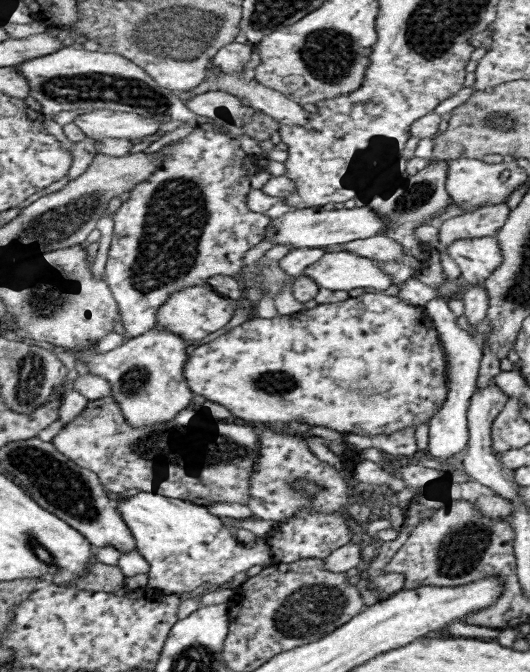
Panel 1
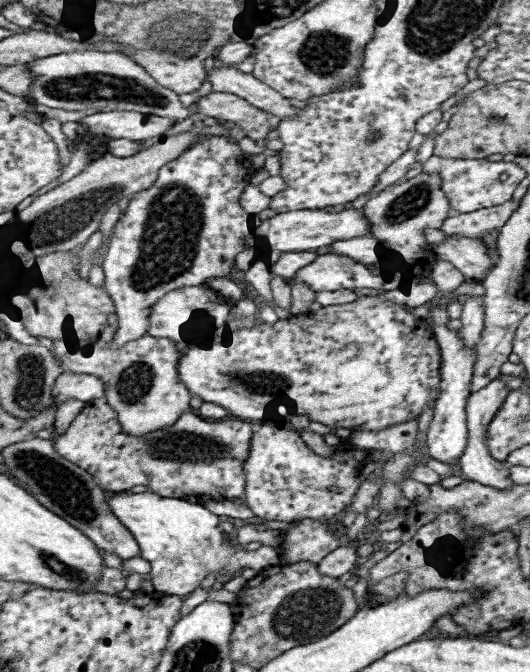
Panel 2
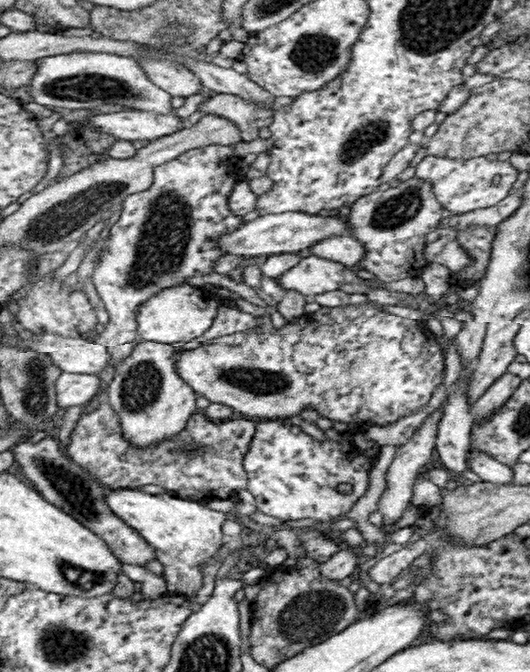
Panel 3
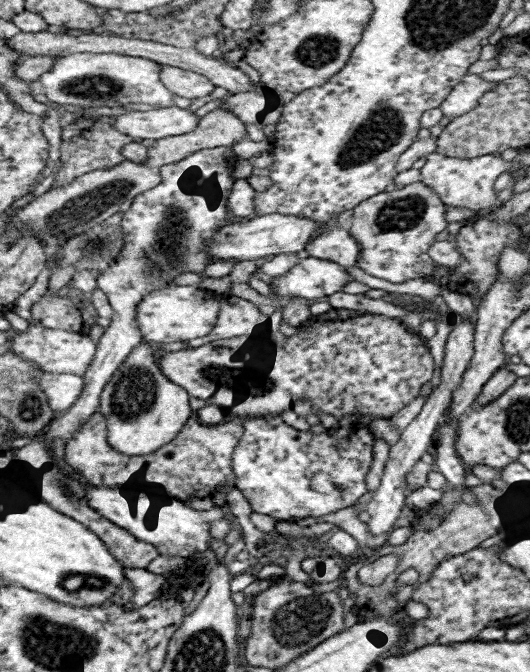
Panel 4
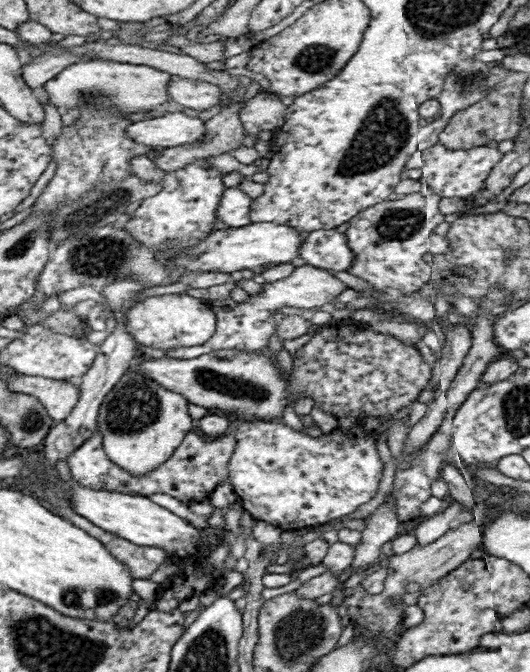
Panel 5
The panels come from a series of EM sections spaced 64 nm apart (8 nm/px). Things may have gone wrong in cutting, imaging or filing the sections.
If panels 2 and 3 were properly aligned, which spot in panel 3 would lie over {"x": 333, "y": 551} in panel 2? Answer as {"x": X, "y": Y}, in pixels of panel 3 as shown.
{"x": 340, "y": 550}

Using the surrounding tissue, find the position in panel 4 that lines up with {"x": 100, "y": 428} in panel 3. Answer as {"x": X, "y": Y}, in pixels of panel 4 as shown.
{"x": 93, "y": 429}

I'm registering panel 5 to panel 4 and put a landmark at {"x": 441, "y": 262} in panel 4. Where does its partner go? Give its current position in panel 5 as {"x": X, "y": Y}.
{"x": 440, "y": 254}

